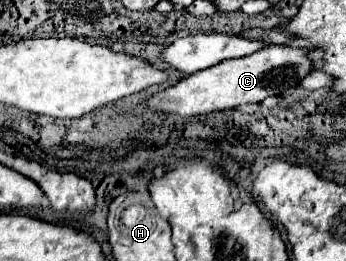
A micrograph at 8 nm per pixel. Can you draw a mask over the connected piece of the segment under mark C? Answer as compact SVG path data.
M269 44L247 58L221 62L219 66L211 66L203 72L183 78L179 84L147 100L147 106L171 114L181 114L181 116L197 116L197 114L209 114L225 108L239 108L241 104L261 102L267 96L281 96L285 90L291 88L291 78L295 88L307 74L311 74L311 70L313 70L313 62L309 58L307 48Z

